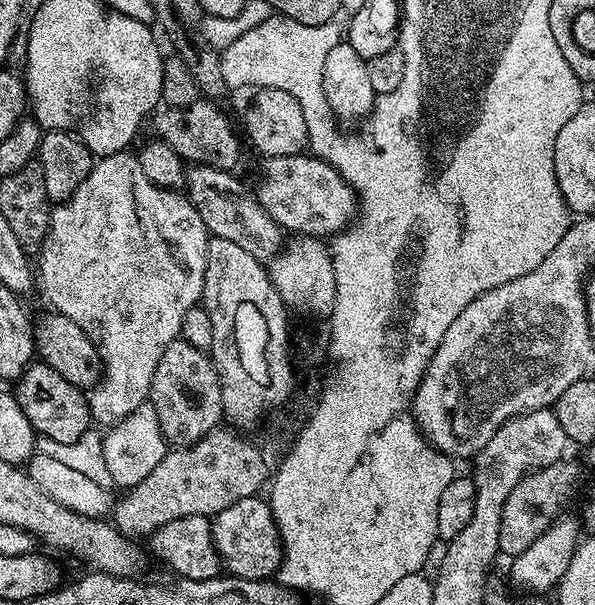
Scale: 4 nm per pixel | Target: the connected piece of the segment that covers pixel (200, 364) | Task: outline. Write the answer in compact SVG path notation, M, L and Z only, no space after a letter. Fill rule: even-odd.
M178 338L166 346L166 354L154 370L150 402L158 414L158 426L165 441L176 448L186 448L206 438L212 431L221 427L224 420L220 379L213 366L209 353L195 348L185 338Z

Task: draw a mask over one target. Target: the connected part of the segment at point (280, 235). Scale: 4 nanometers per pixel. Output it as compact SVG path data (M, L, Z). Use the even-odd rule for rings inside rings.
M205 164L191 165L186 172L186 195L188 201L192 203L194 210L198 210L202 222L208 227L208 231L212 236L227 238L228 241L242 246L242 250L254 254L254 258L258 258L261 262L270 262L284 247L286 233L283 228L277 226L274 218L270 218L270 214L266 214L262 210L250 188L247 188L238 177L232 175L236 174L233 174L227 168L211 168Z

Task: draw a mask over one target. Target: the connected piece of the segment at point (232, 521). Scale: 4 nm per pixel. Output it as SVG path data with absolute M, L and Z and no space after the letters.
M259 495L242 498L211 517L212 533L220 563L231 575L247 580L267 580L279 573L284 558L284 546L280 543L280 531L272 521L272 505Z

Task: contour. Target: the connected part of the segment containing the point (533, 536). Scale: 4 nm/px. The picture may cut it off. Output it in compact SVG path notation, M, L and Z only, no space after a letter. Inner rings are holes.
M569 462L551 464L537 468L524 476L506 498L506 510L502 510L502 530L500 531L500 551L508 558L522 554L565 511L564 503L576 488L576 468Z

